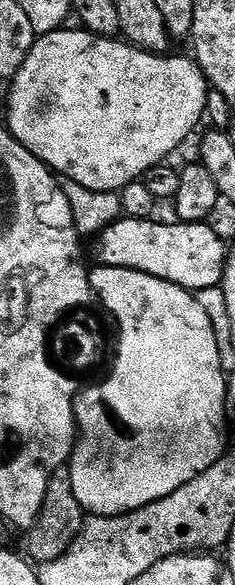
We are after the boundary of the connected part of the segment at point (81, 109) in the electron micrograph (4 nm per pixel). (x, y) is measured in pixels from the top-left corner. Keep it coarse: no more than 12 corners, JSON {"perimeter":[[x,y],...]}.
{"perimeter":[[38,36],[17,117],[65,181],[116,193],[206,116],[192,56]]}

